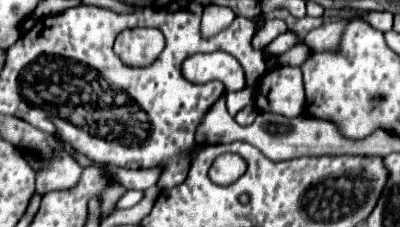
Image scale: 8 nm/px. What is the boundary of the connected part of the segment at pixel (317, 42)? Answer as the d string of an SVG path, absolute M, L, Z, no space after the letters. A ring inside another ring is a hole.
M348 20L328 21L318 29L312 29L304 43L314 49L314 51L324 51L324 49L334 49L334 45L338 45L338 39L344 31L344 27L349 23Z

